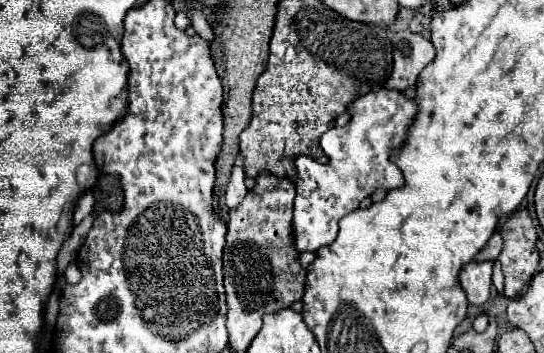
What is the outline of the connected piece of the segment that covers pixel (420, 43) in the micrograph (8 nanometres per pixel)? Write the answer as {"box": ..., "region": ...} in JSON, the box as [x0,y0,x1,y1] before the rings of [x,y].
{"box":[387,30,435,92],"region":[[[409,30],[391,34],[393,42],[393,72],[387,80],[389,90],[405,92],[415,86],[419,72],[433,60],[435,48],[421,34],[413,34]]]}

